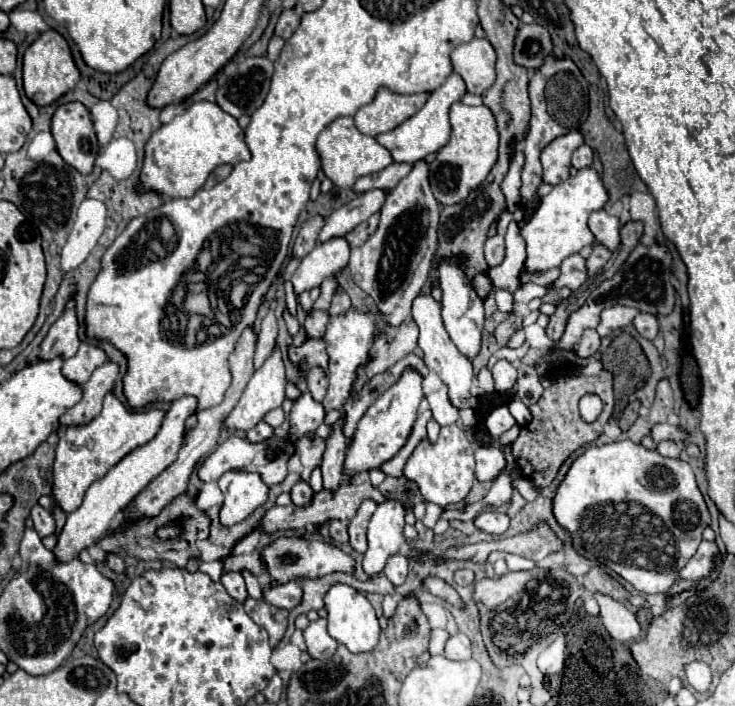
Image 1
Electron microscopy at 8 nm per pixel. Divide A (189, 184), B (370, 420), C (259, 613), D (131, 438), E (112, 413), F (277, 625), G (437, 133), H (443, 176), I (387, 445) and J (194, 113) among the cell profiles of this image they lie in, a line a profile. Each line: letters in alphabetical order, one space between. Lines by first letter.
A J
B I
C F
D E
G
H

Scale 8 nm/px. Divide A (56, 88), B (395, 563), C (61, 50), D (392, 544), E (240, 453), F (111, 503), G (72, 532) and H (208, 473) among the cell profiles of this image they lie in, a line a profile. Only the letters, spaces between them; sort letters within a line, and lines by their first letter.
A C
B
D
E H
F G

